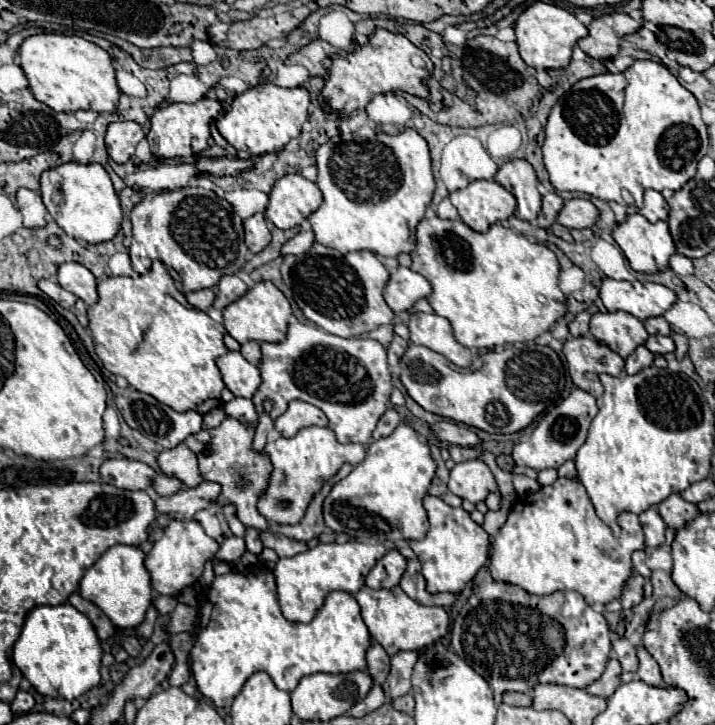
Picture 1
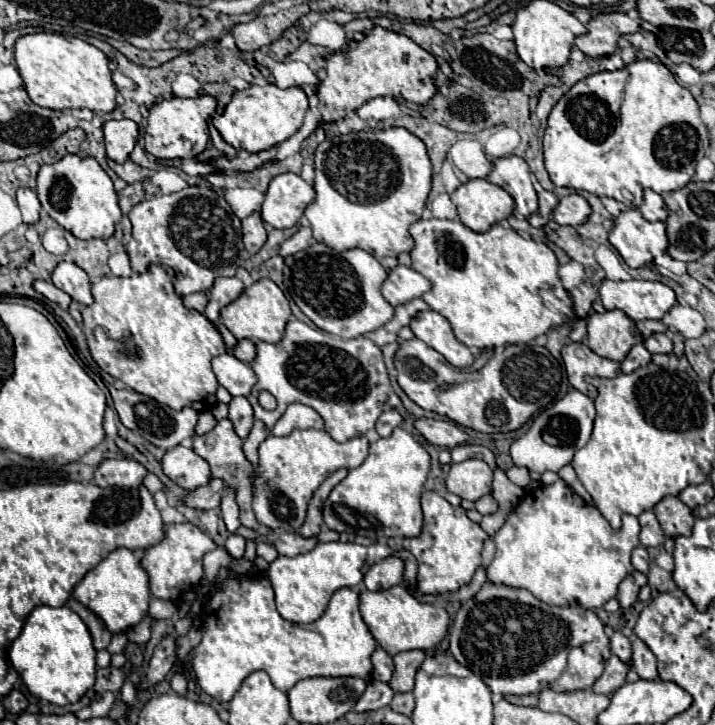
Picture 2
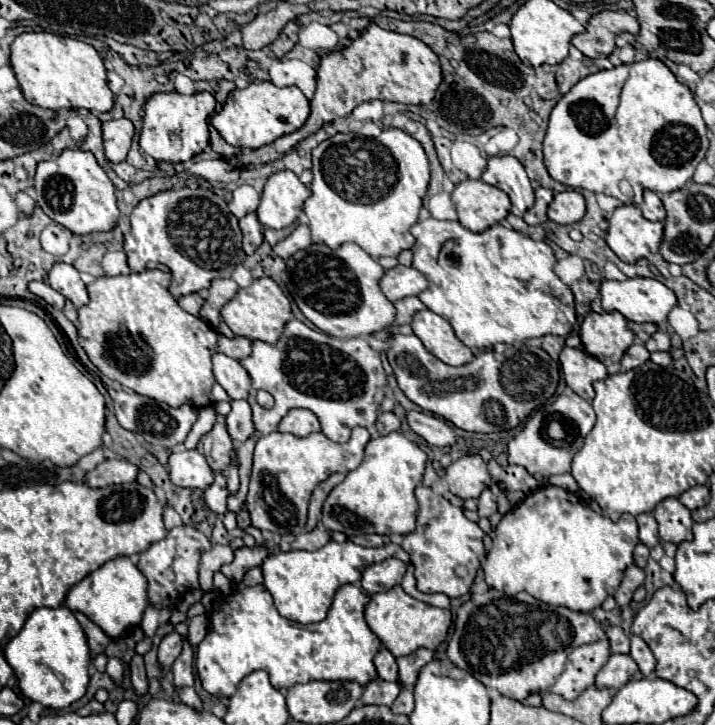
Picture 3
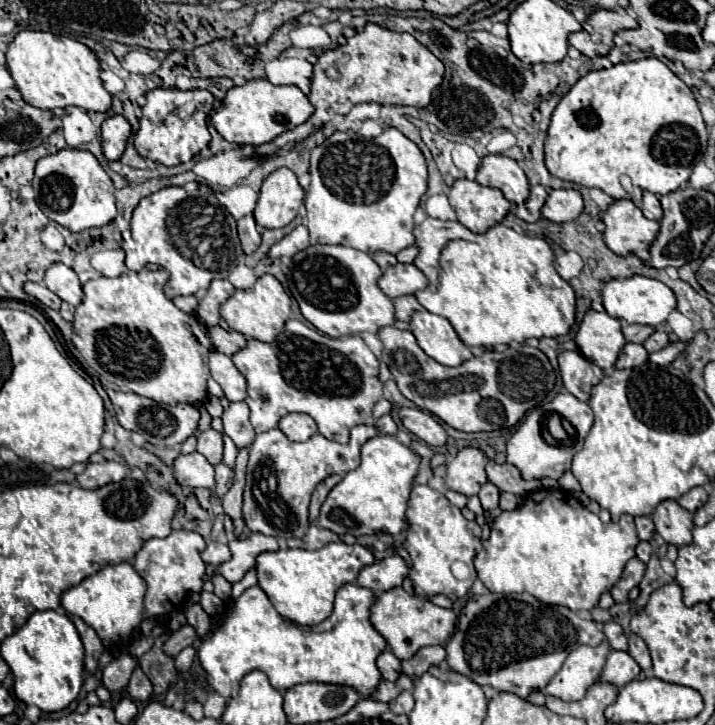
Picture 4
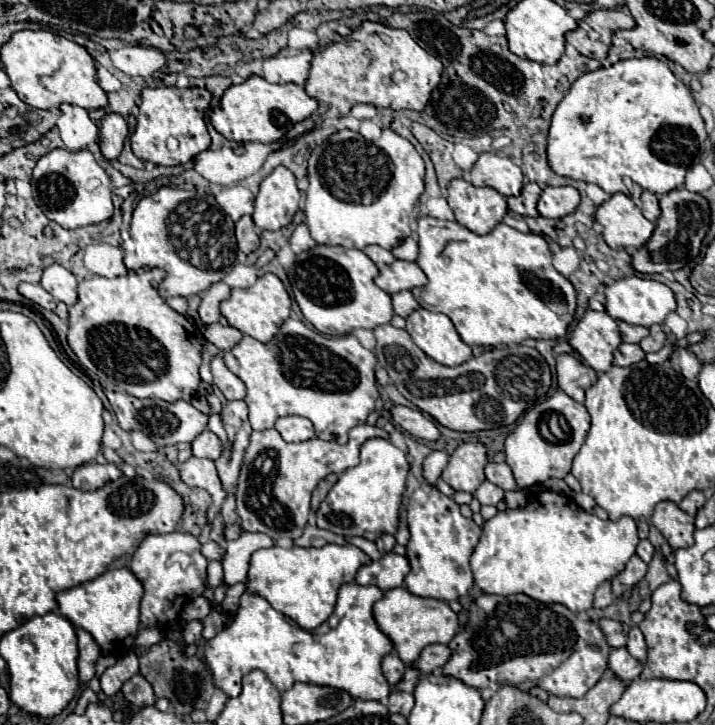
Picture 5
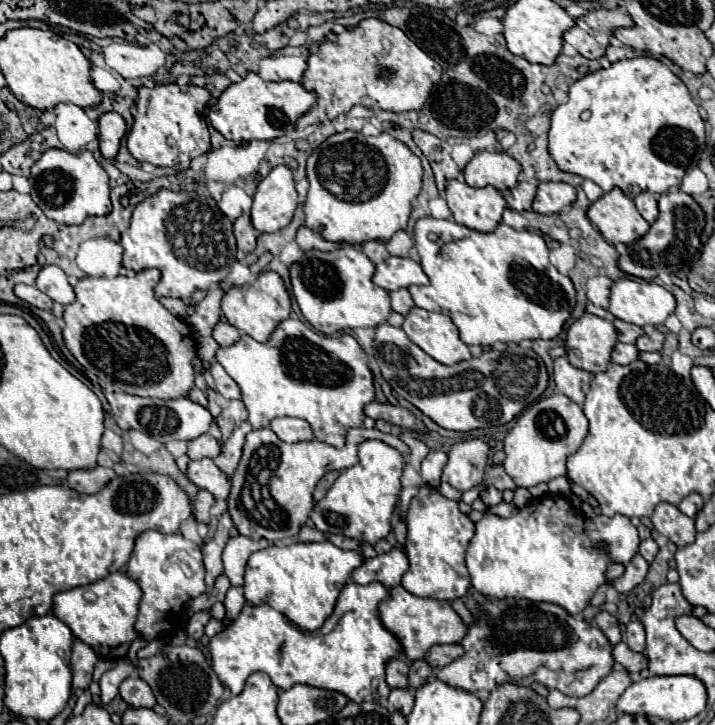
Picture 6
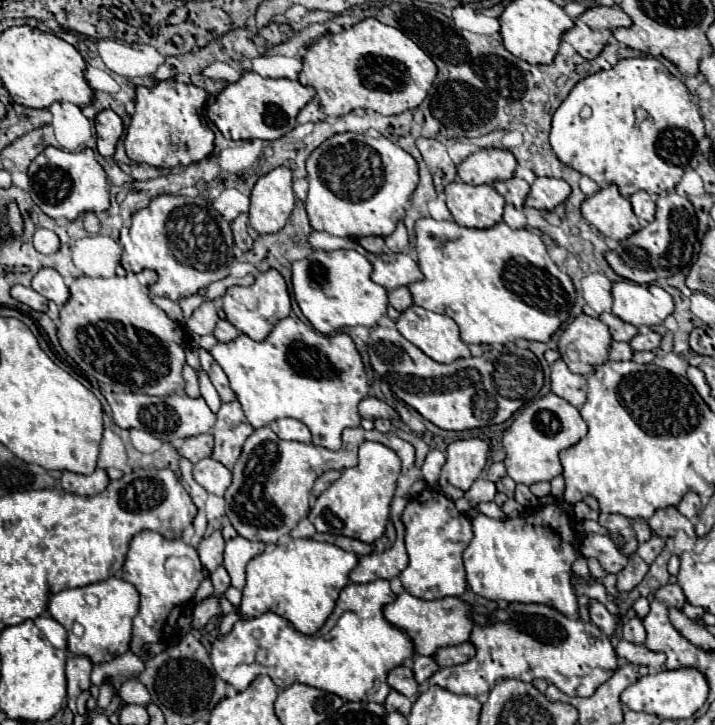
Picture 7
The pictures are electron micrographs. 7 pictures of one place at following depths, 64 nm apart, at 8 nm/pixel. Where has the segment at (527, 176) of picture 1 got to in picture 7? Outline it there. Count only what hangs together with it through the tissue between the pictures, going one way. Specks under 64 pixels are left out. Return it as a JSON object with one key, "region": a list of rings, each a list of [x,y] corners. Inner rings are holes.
{"region":[[[484,148],[470,154],[458,166],[458,176],[470,186],[494,184],[494,182],[510,180],[516,172],[516,166],[518,162],[512,156],[512,152],[502,148]]]}

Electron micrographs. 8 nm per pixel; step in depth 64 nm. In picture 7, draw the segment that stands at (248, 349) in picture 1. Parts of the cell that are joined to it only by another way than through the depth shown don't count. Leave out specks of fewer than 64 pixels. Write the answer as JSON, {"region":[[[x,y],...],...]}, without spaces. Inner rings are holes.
{"region":[[[220,320],[216,324],[216,330],[214,330],[214,338],[218,342],[232,342],[234,338],[240,336],[240,330],[236,330],[228,320]]]}

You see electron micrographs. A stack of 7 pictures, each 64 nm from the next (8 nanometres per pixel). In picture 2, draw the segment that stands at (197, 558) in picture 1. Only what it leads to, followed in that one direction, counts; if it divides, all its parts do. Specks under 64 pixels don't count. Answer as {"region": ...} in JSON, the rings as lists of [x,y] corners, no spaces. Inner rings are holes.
{"region":[[[182,522],[182,524],[166,526],[164,538],[158,544],[150,546],[142,558],[142,568],[150,576],[152,596],[162,598],[162,600],[178,600],[182,596],[182,592],[194,588],[204,576],[202,558],[206,552],[210,552],[214,548],[216,548],[214,540],[208,538],[196,524]]]}

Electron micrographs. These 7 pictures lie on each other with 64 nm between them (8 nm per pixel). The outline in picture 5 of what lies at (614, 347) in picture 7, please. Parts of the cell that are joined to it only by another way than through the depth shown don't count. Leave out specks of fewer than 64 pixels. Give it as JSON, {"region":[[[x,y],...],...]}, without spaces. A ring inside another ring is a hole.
{"region":[[[620,344],[618,350],[614,352],[614,364],[630,366],[630,364],[644,360],[644,356],[646,356],[646,352],[642,352],[642,348],[638,344]]]}

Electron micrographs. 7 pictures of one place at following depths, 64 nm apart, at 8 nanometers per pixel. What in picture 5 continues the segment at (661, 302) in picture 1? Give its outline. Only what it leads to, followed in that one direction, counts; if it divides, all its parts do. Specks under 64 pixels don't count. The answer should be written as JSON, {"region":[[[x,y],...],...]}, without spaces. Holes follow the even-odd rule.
{"region":[[[630,276],[630,278],[622,278],[622,280],[608,284],[604,288],[604,296],[606,296],[606,304],[604,304],[606,312],[614,320],[624,320],[628,324],[640,324],[646,328],[654,324],[664,324],[668,312],[676,310],[674,292],[662,282],[642,278],[642,276]]]}

